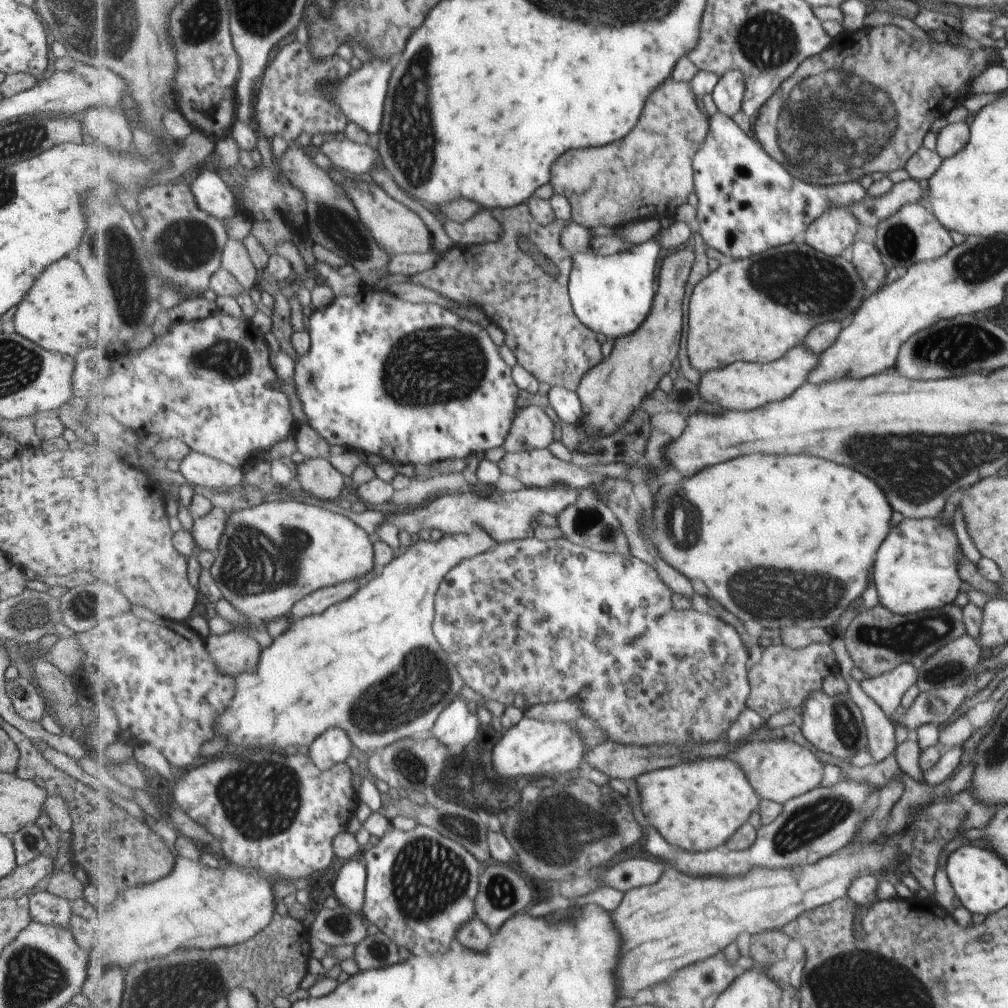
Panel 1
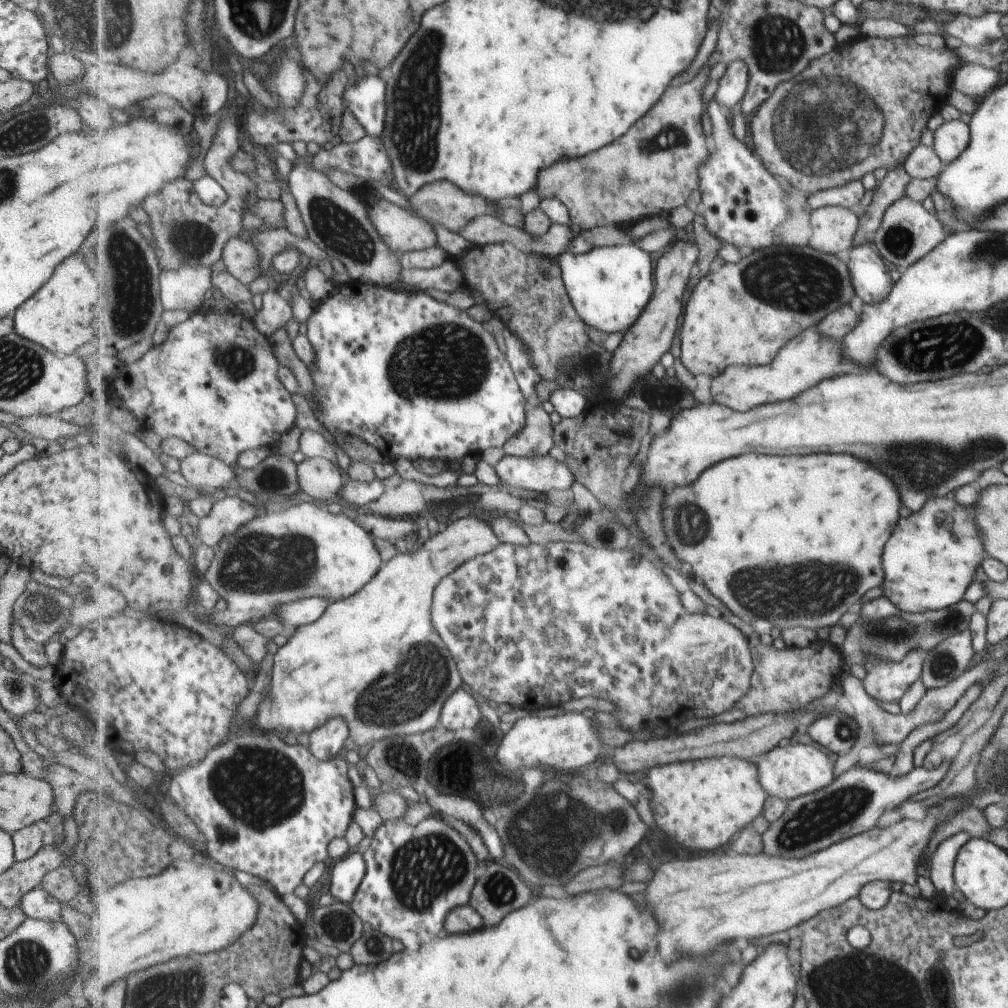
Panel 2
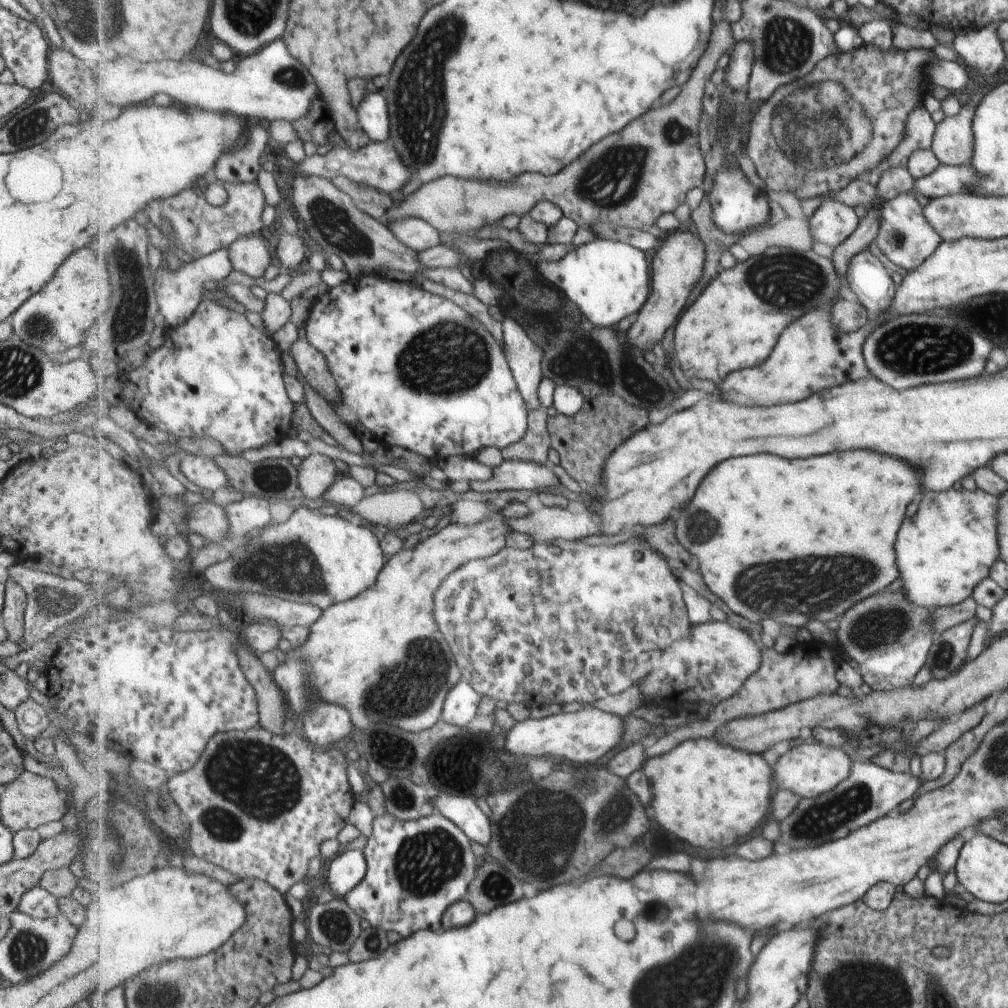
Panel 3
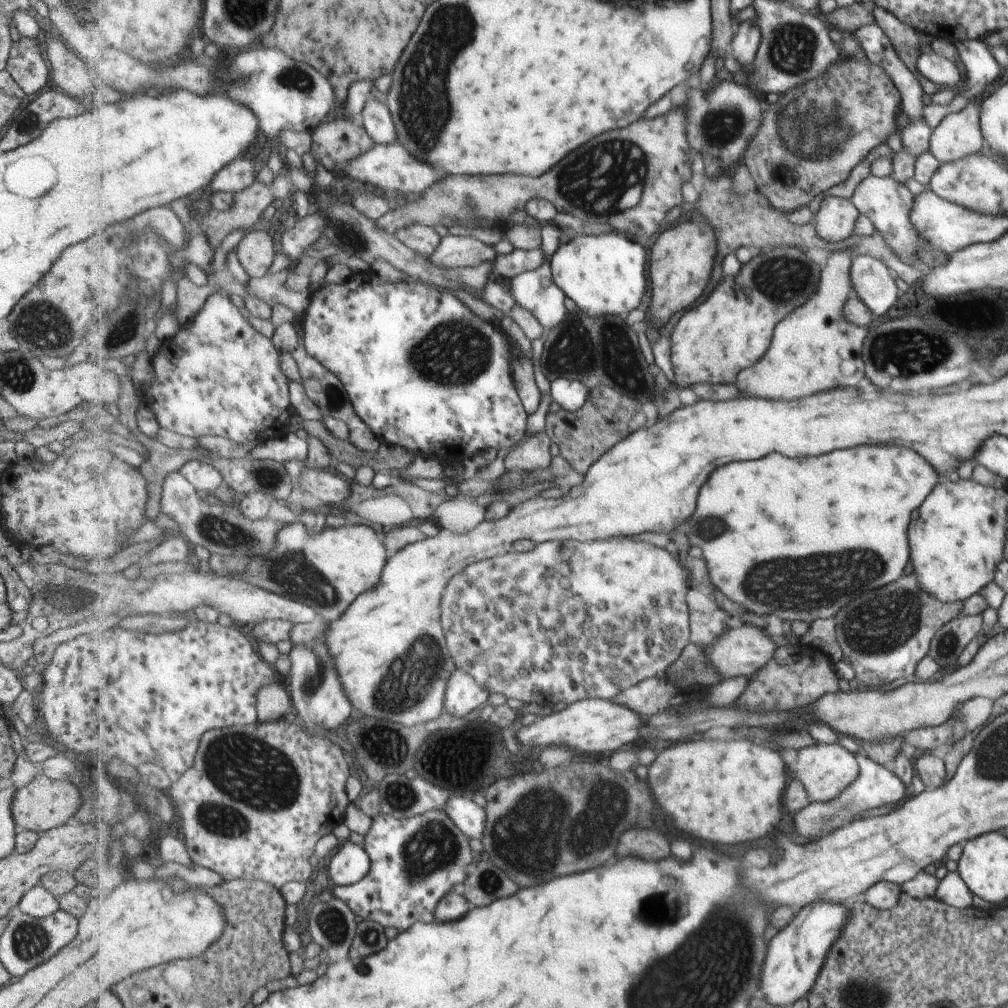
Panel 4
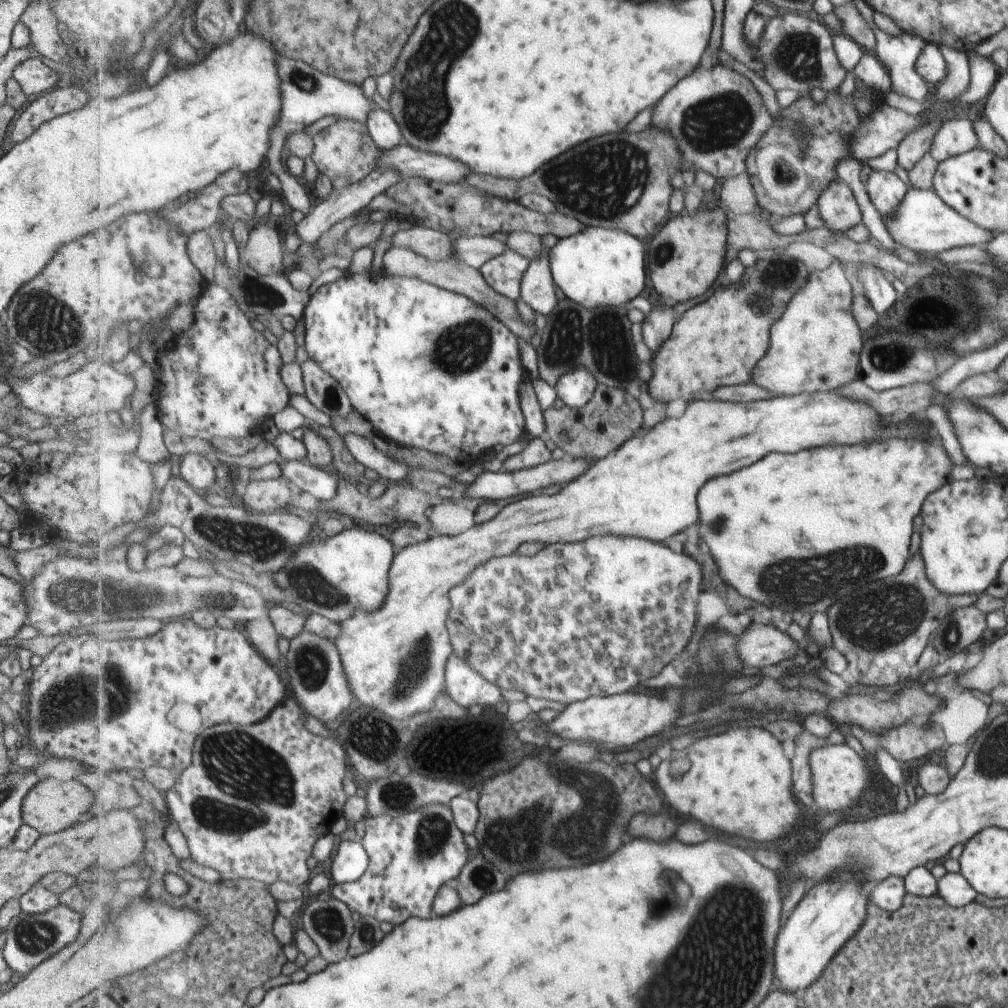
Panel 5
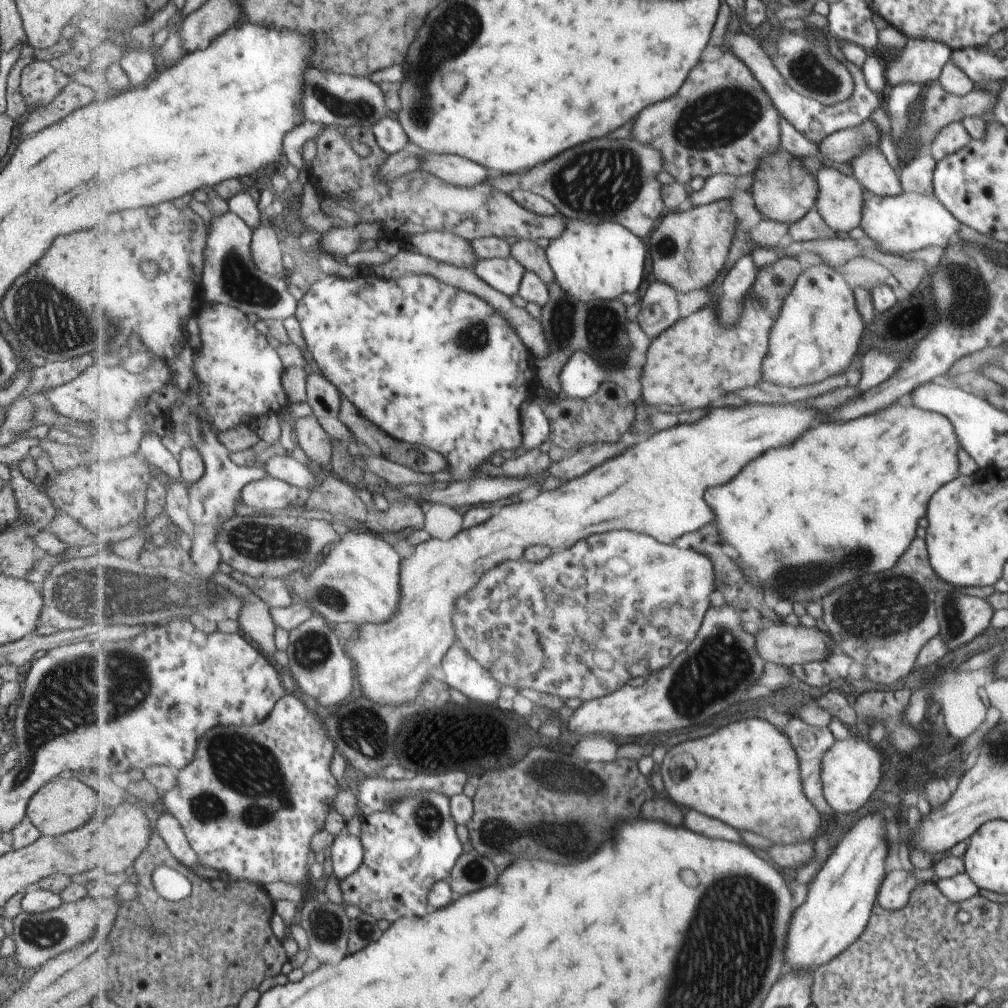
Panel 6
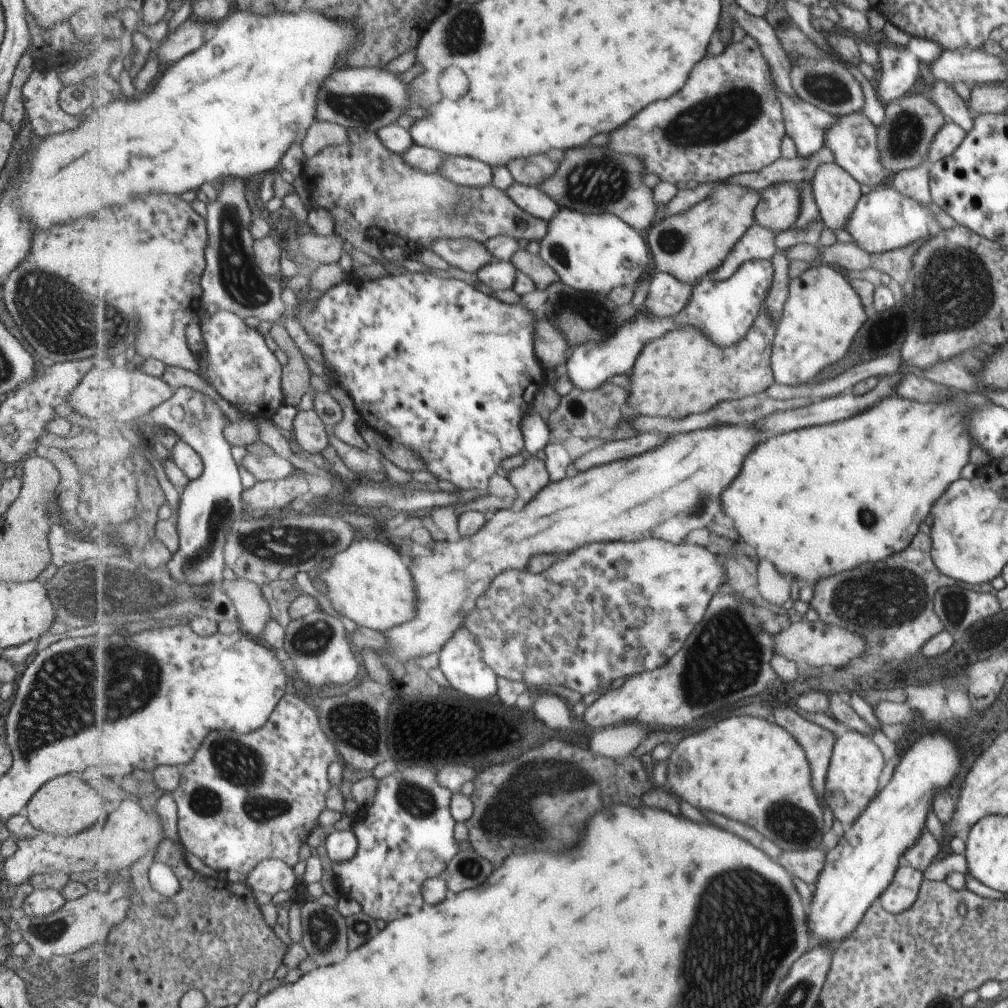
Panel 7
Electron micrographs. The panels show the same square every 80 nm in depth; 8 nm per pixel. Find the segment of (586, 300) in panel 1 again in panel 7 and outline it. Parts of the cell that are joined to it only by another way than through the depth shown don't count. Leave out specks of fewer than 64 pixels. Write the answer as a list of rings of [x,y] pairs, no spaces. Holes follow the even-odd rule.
[[[561,207],[547,222],[547,234],[539,240],[539,255],[571,288],[604,297],[615,286],[635,286],[645,277],[651,262],[648,242],[615,213],[584,213]]]

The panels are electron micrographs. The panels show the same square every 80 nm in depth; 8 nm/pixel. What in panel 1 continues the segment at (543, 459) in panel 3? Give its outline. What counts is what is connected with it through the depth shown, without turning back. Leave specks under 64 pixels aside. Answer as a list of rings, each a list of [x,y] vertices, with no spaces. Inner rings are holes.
[[[529,405],[519,410],[519,416],[504,446],[509,453],[520,453],[547,449],[553,442],[555,442],[555,422],[549,419],[543,407]]]

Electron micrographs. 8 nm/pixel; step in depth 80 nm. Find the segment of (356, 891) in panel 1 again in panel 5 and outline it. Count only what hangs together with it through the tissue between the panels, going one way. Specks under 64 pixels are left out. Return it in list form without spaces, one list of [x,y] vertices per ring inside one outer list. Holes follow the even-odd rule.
[[[361,839],[340,841],[331,869],[331,883],[350,883],[357,880],[370,863],[369,853]]]

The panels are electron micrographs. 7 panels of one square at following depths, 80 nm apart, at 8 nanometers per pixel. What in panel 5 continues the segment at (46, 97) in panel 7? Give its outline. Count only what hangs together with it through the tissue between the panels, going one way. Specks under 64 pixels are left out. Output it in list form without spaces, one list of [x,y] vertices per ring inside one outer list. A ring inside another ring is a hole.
[[[29,59],[15,66],[11,77],[19,83],[25,96],[35,98],[53,86],[59,87],[63,84],[62,76],[57,70],[52,72],[47,65],[37,59]]]

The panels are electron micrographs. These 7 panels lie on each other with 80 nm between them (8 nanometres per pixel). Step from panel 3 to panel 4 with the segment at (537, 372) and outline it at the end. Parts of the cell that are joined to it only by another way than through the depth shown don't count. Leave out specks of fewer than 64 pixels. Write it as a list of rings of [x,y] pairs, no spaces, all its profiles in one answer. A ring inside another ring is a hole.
[[[519,352],[514,354],[513,366],[516,389],[524,402],[525,410],[529,414],[535,414],[539,398],[541,398],[539,386],[535,380],[535,370],[533,370],[531,362],[527,362],[525,356]]]

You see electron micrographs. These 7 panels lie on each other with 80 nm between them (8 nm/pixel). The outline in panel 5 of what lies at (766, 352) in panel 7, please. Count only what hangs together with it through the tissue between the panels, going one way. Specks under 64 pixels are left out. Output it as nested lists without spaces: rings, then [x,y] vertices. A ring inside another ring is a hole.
[[[785,251],[774,252],[770,258],[760,258],[755,265],[746,268],[742,283],[729,285],[724,290],[713,293],[712,296],[697,304],[683,314],[675,324],[672,335],[667,342],[658,348],[652,358],[652,376],[647,382],[650,396],[659,402],[675,402],[685,400],[693,402],[701,392],[720,391],[726,386],[748,383],[752,380],[754,368],[759,359],[769,350],[769,330],[779,318],[791,295],[806,283],[808,277],[806,265],[795,260]]]

